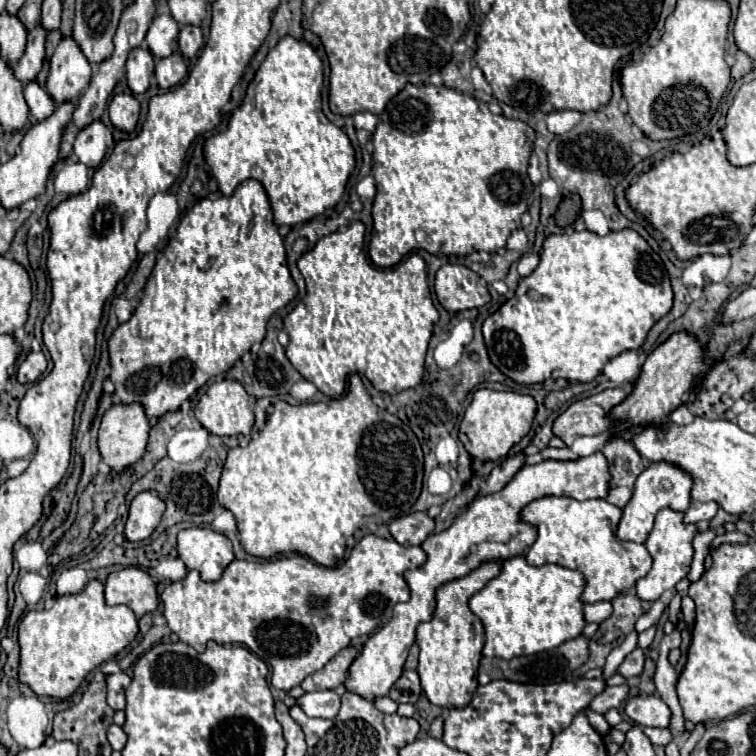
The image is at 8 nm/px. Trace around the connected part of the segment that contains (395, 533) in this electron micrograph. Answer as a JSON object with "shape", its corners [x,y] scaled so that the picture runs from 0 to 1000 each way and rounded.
{"shape":[[[550,676],[516,689],[516,705],[529,721],[556,721],[574,702],[574,687]]]}

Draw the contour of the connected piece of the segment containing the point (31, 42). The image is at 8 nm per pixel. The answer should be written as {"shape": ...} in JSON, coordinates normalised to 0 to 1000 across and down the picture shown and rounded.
{"shape":[[[48,33],[48,38],[42,38],[37,44],[37,57],[34,57],[34,67],[32,67],[29,78],[19,86],[21,102],[29,110],[37,110],[37,107],[48,104],[50,94],[56,91],[58,60],[61,60],[61,38],[56,33]]]}

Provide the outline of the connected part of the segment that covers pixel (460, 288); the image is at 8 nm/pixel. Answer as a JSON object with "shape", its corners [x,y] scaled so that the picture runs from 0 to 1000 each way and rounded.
{"shape":[[[585,351],[574,369],[574,385],[579,401],[595,414],[638,406],[648,398],[646,380],[624,356],[614,351]]]}

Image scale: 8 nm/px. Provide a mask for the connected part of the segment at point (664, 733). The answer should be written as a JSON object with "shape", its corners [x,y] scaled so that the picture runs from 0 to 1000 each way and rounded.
{"shape":[[[849,962],[849,967],[854,970],[854,975],[857,975],[862,983],[884,985],[884,983],[889,980],[886,964],[881,964],[881,962]]]}

